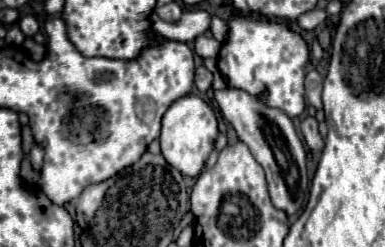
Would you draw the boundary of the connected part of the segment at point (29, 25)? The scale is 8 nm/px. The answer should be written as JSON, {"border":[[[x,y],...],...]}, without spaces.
{"border":[[[25,16],[25,18],[21,18],[19,28],[21,28],[21,32],[25,36],[35,36],[35,32],[39,30],[39,22],[33,16]]]}

